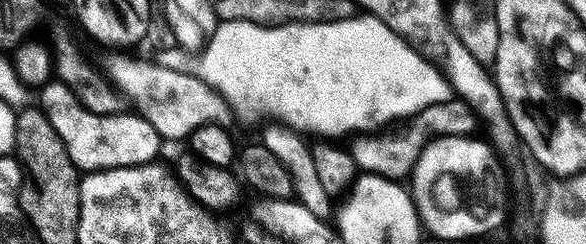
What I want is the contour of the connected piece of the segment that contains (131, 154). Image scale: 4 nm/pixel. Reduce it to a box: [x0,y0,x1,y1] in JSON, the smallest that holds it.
[39,80,162,171]

